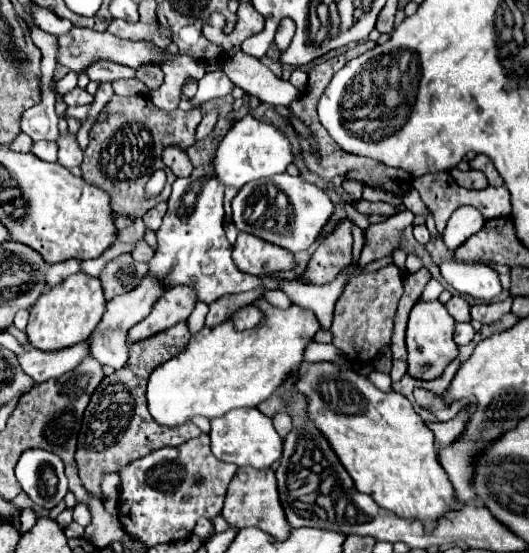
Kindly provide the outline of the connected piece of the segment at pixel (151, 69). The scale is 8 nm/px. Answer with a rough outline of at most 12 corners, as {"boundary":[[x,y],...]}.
{"boundary":[[147,64],[137,70],[149,90],[163,84],[163,72],[159,66]]}

